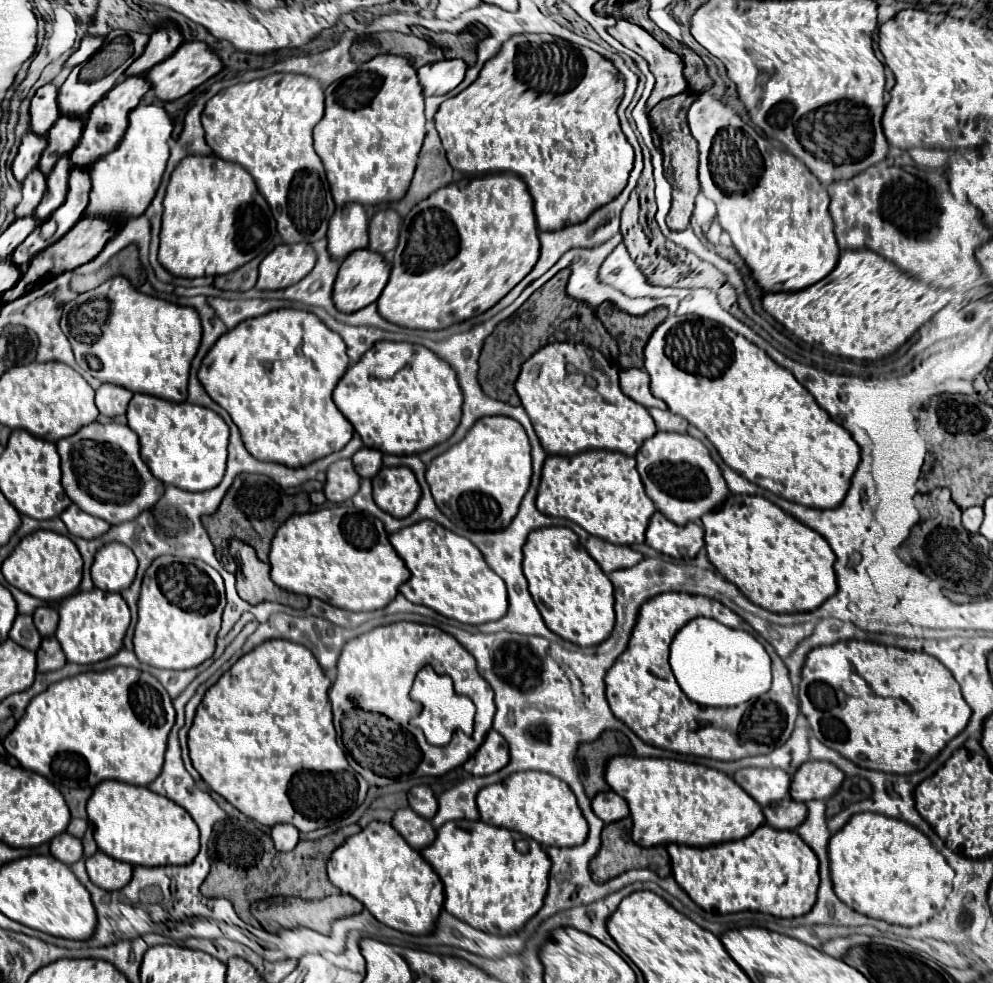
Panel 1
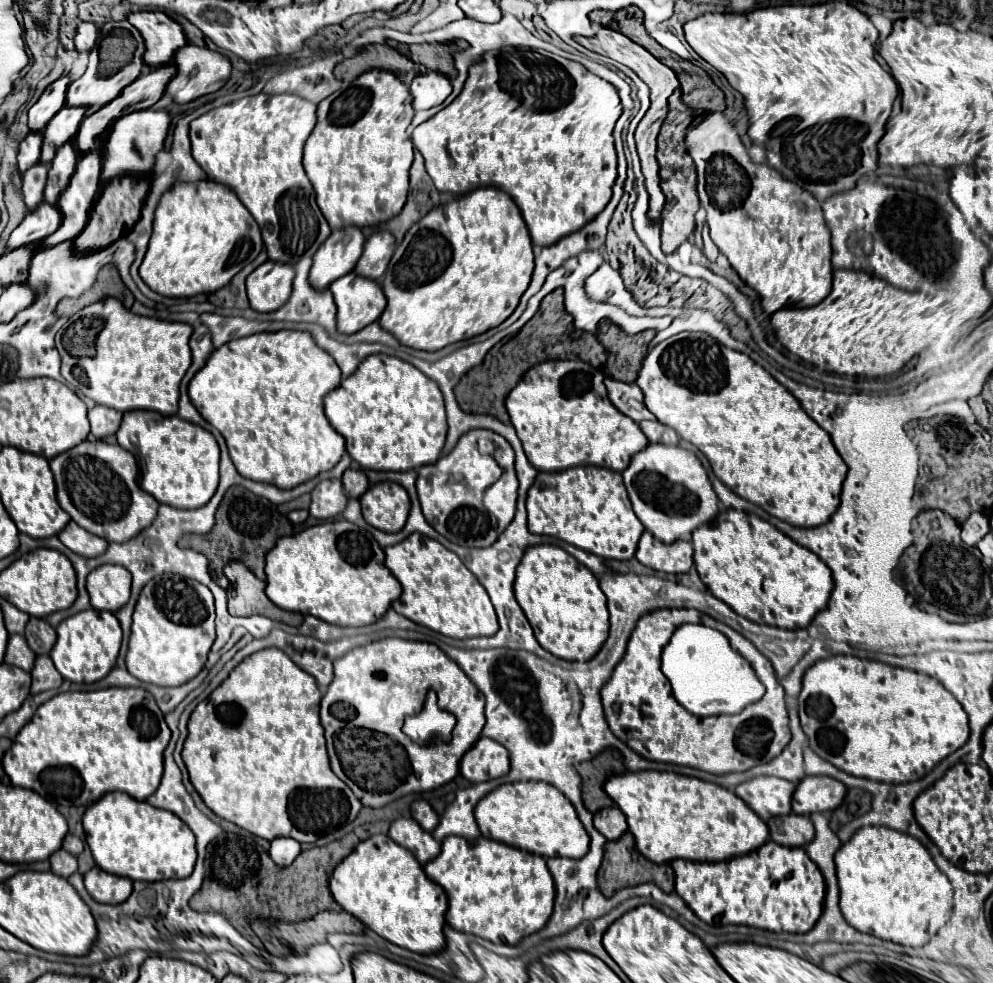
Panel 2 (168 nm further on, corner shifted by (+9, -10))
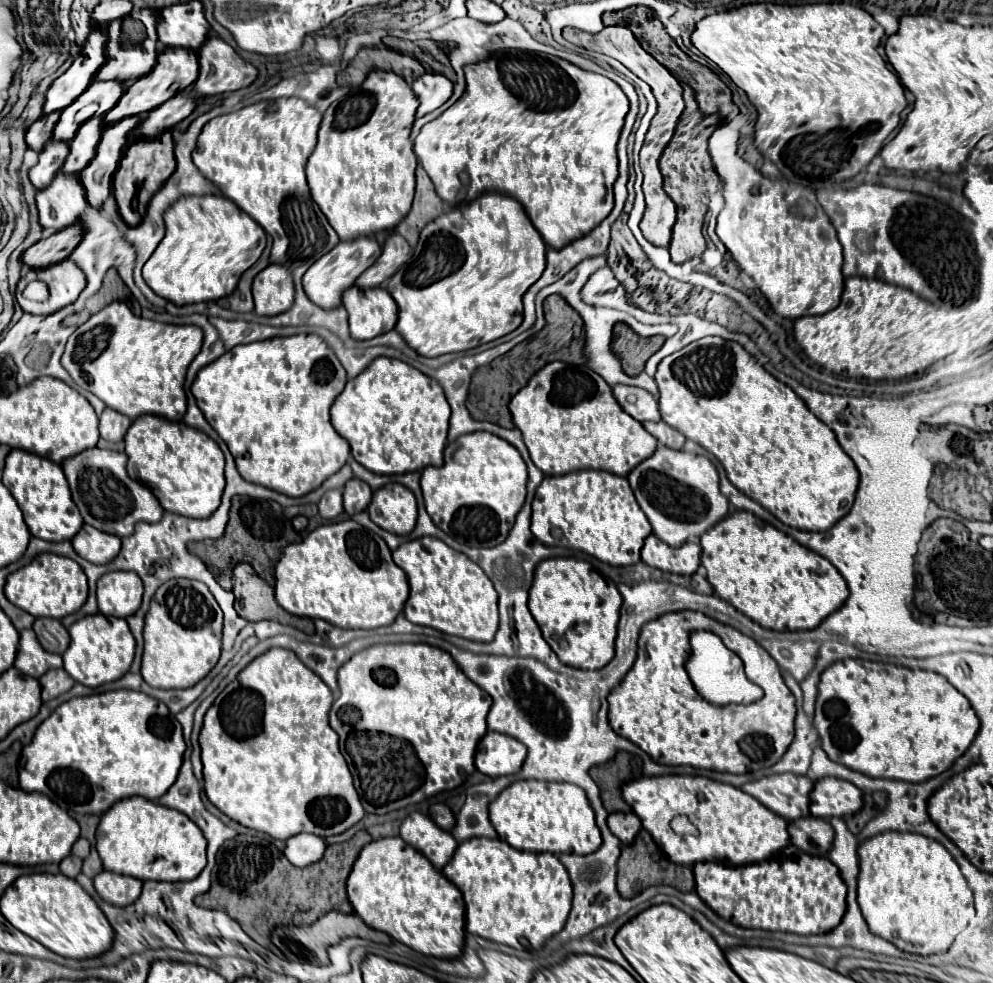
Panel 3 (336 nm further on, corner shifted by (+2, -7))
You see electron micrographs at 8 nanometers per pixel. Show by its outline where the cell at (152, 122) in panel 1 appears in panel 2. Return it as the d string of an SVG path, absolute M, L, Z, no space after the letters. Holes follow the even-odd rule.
M146 108L144 112L132 112L122 116L110 134L110 140L102 152L102 184L112 180L112 176L148 176L154 168L156 154L162 150L166 132L170 126L170 116L164 110Z

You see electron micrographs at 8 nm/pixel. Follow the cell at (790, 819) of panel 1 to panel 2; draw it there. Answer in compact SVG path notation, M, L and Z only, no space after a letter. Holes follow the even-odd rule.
M788 814L788 816L776 816L766 822L770 828L770 840L782 846L804 846L814 836L814 826L808 816Z

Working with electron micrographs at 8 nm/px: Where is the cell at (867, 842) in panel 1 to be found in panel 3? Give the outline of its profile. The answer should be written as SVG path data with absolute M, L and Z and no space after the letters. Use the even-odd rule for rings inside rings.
M885 831L859 847L859 907L869 929L895 947L915 955L945 953L975 915L969 889L951 853L935 839Z

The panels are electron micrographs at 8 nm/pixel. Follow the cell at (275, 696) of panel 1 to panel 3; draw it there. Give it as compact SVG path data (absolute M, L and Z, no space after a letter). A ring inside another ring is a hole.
M269 649L267 653L259 655L259 659L255 659L253 663L249 663L237 677L239 681L239 689L233 693L221 693L221 703L213 703L211 709L205 715L205 723L199 735L199 743L201 743L201 759L203 759L203 775L205 775L205 795L209 797L209 801L227 817L231 817L233 821L241 823L243 827L255 829L255 831L263 831L275 839L289 839L301 831L319 835L319 837L329 837L329 835L339 835L343 831L347 831L349 827L353 827L357 821L361 821L363 807L359 801L359 795L353 787L353 777L349 773L347 761L343 757L343 753L339 751L339 735L331 729L329 725L329 709L333 705L333 693L331 689L327 689L327 685L323 681L319 681L319 677L315 677L315 673L311 673L297 657L295 653L291 653L289 649Z

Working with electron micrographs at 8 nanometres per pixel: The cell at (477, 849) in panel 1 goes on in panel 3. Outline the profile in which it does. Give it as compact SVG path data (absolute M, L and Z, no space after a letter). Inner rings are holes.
M475 837L471 841L459 843L453 859L445 865L443 875L463 893L463 899L467 905L467 913L465 913L467 931L515 949L539 951L547 939L551 939L563 929L571 911L573 887L569 881L569 873L561 865L559 857L551 853L519 851L501 839Z

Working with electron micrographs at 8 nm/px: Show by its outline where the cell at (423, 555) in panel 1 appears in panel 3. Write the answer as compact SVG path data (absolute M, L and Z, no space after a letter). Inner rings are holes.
M421 537L403 543L393 553L393 561L405 571L411 587L403 609L403 615L411 623L433 627L469 641L493 641L499 627L497 591L477 563L435 537Z

